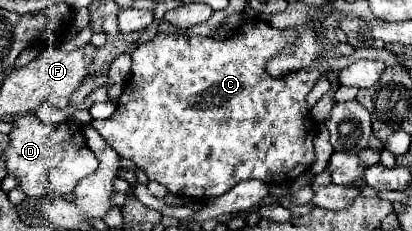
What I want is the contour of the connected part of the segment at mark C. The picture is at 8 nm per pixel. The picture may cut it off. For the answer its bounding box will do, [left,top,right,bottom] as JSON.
[92,19,324,199]

